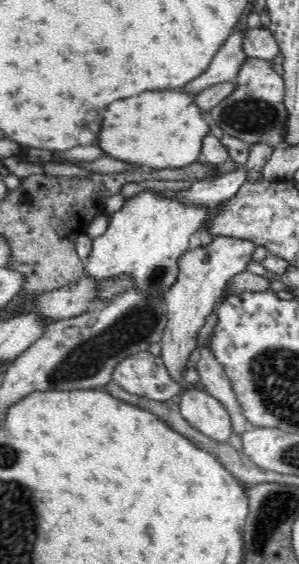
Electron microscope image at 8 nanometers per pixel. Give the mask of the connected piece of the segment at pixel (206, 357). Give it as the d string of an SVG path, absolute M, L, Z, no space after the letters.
M198 346L200 360L197 362L196 370L198 371L199 386L206 390L207 393L216 397L228 410L231 421L232 431L239 435L243 430L251 426L249 421L243 417L237 399L230 389L229 379L226 379L225 372L222 371L222 365L214 359L210 346Z

